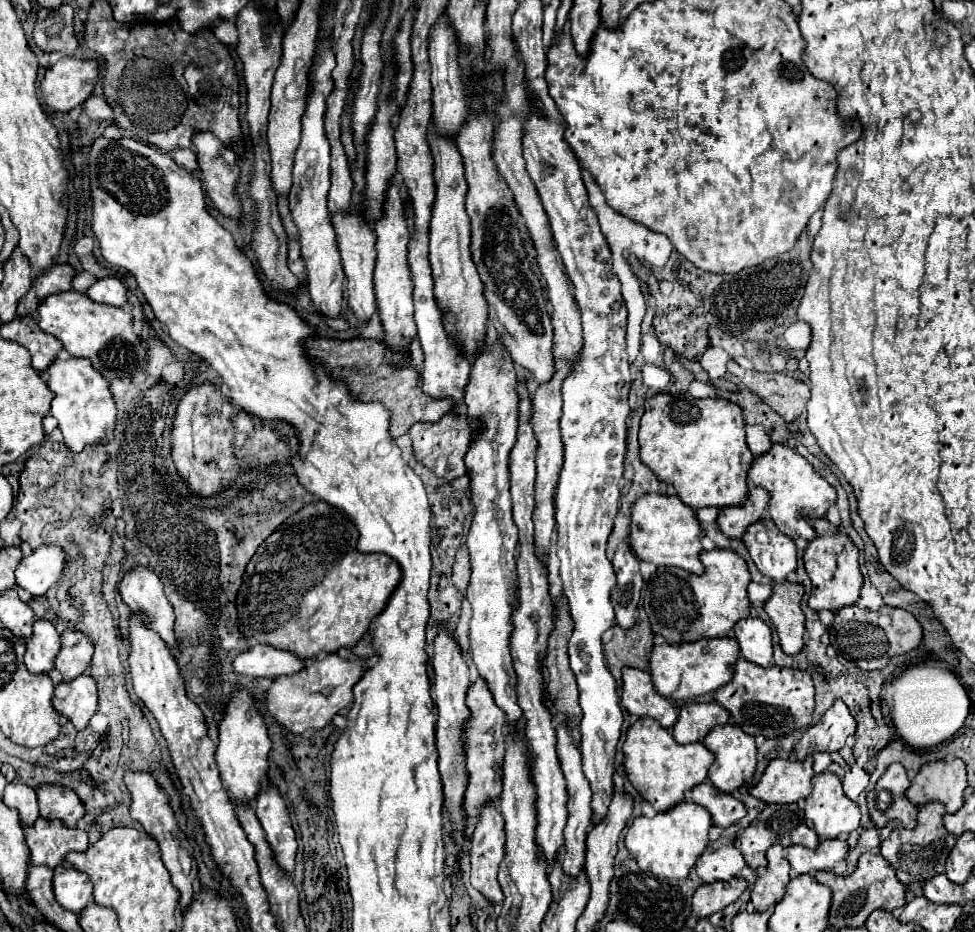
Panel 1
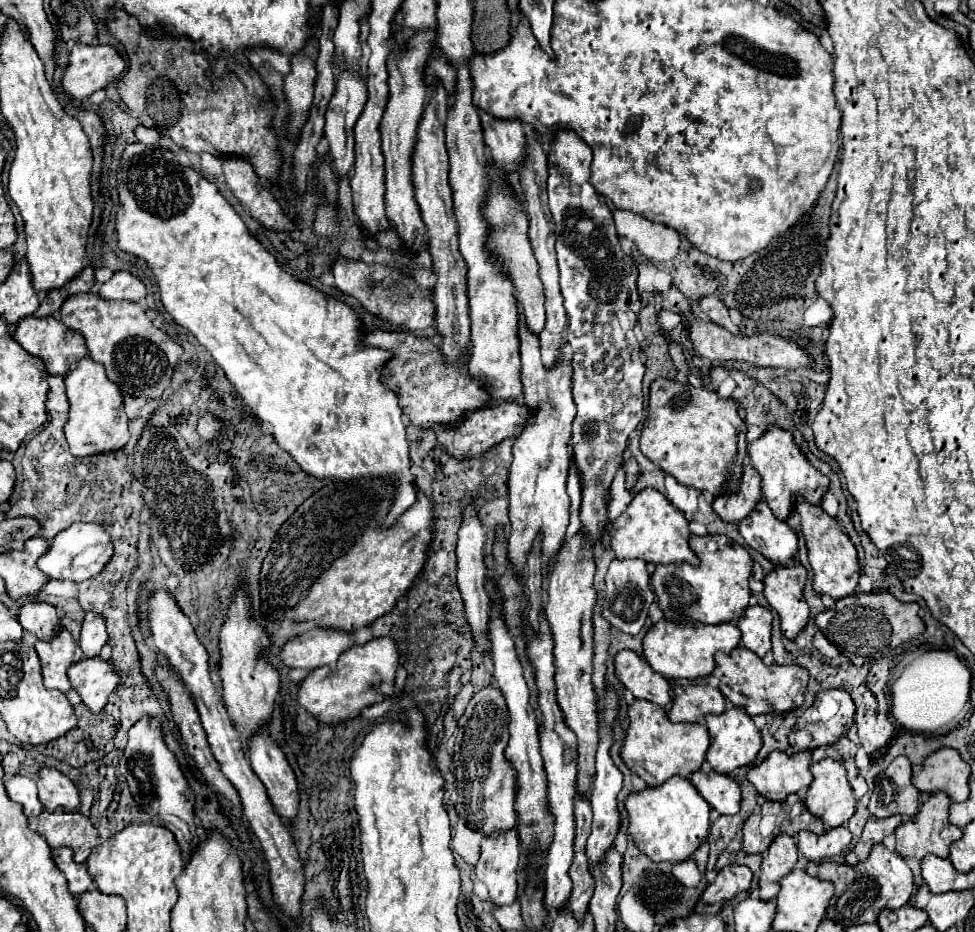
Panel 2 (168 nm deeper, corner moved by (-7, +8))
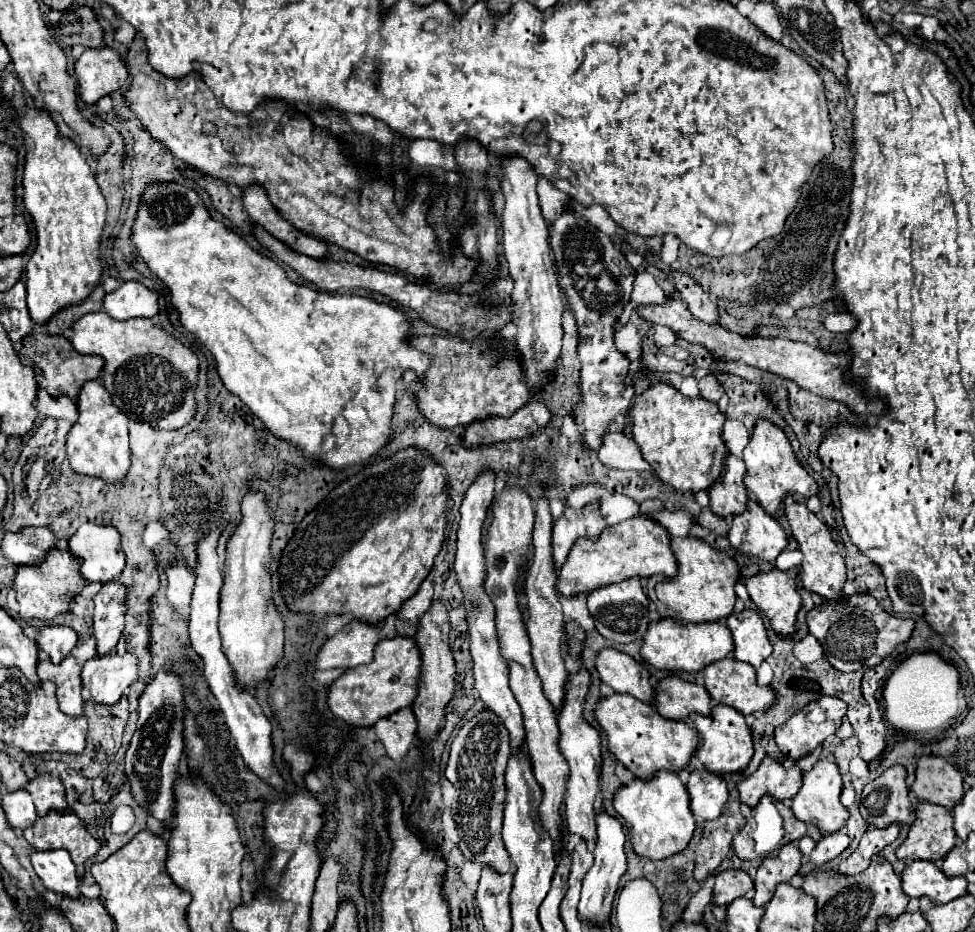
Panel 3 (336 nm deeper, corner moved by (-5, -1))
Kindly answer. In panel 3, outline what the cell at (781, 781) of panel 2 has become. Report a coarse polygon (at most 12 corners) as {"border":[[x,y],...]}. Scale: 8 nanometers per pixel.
{"border":[[766,757],[738,783],[740,801],[756,807],[762,795],[792,799],[802,785],[796,765]]}

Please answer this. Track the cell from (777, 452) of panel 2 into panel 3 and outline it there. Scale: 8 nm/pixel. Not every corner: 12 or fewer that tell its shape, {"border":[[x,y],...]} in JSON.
{"border":[[754,423],[746,489],[772,517],[786,495],[804,503],[818,483],[784,431]]}

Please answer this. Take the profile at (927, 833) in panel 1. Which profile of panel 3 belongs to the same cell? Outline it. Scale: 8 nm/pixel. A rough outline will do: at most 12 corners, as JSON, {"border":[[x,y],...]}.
{"border":[[922,801],[902,861],[940,863],[954,845],[952,811]]}

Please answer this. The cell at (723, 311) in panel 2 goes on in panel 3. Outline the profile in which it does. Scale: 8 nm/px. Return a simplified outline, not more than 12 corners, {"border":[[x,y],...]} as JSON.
{"border":[[674,273],[674,287],[690,313],[716,323],[718,309],[686,273]]}

